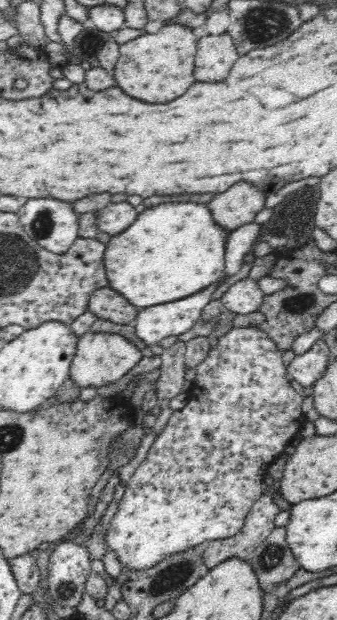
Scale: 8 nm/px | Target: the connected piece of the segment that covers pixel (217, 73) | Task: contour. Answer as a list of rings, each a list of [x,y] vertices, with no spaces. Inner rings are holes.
[[[228,32],[200,37],[197,42],[197,57],[195,57],[195,79],[207,83],[227,79],[237,59],[239,54]]]

